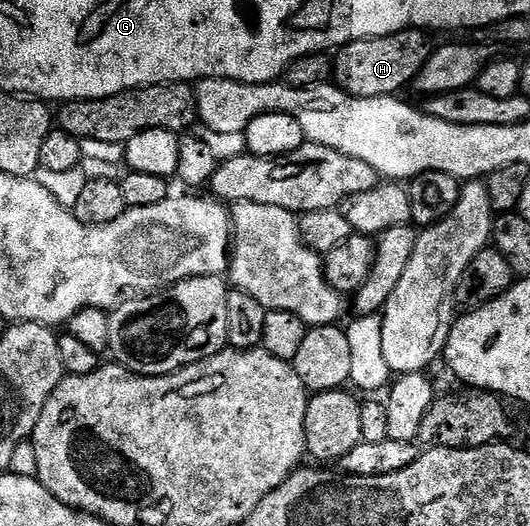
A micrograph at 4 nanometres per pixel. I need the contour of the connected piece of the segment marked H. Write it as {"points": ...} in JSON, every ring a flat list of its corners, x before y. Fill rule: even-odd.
{"points":[[410,27,396,35,358,39,338,48,333,55,333,83,339,90,358,99,386,95,398,96,402,87,410,88,429,61,433,42,426,30]]}

